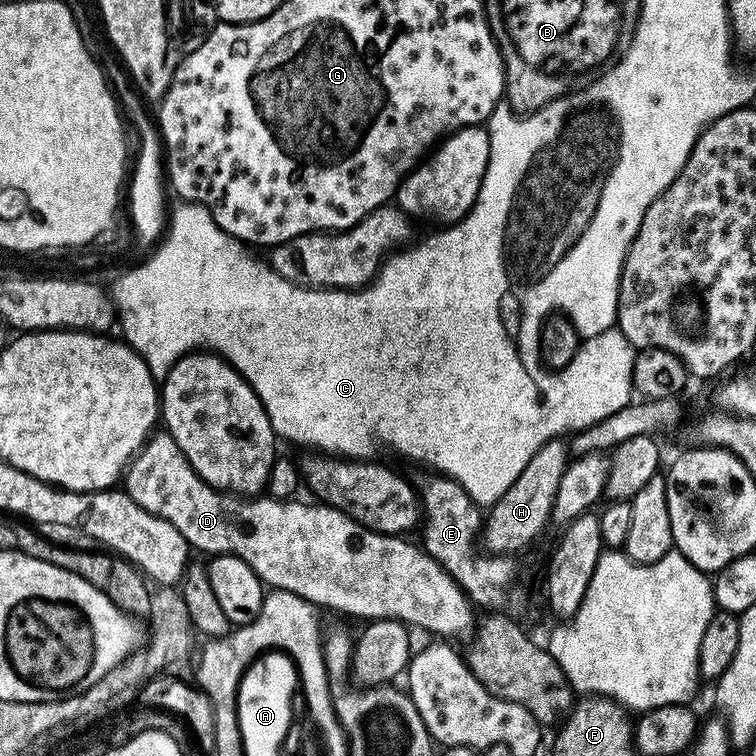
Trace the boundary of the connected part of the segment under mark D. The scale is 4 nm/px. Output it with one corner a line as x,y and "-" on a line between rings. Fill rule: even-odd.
166,430
153,431
140,451
132,457
122,477
122,488
128,497
138,502
142,510
169,520
174,530
178,530
178,534
182,534
182,538
186,538
195,551
197,548
212,556
242,558
242,562
246,562
269,589
300,595
317,609
333,608
336,612
357,616
363,622
399,620
413,629
425,628
433,632
436,638
467,637
473,631
472,601
465,596
458,582
452,580
452,575
423,547
416,545
415,548
408,538
400,534
386,536
383,532
370,530
342,510
331,508
323,502
303,504
299,498
245,498
219,492
205,484
204,479
192,469
186,454
178,450
178,442
174,442

